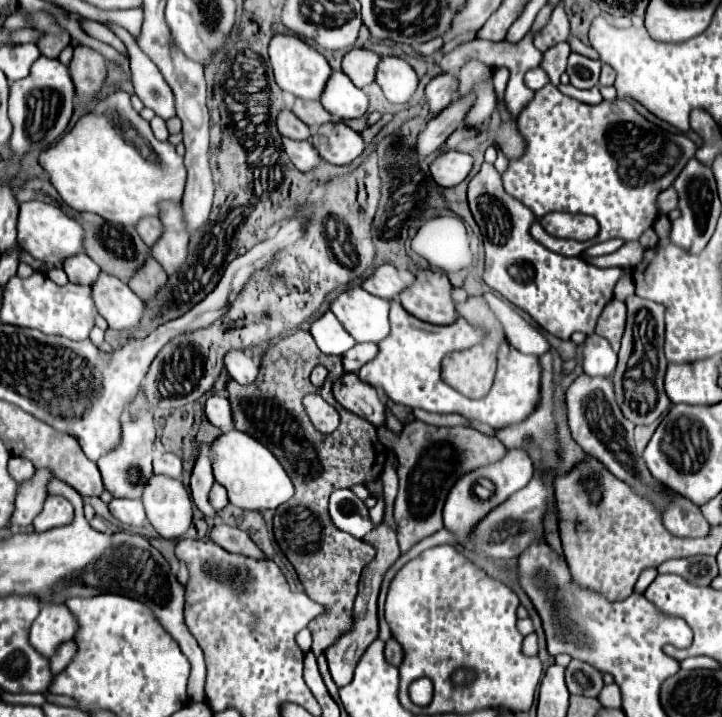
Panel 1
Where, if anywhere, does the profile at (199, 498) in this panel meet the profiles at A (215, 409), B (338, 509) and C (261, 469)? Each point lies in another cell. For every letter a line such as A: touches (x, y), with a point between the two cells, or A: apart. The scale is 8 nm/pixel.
A: apart
B: apart
C: touches (212, 470)

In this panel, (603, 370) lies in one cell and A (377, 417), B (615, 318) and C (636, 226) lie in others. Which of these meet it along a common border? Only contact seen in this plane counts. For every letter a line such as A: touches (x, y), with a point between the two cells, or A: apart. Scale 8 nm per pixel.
A: apart
B: touches (605, 338)
C: apart

